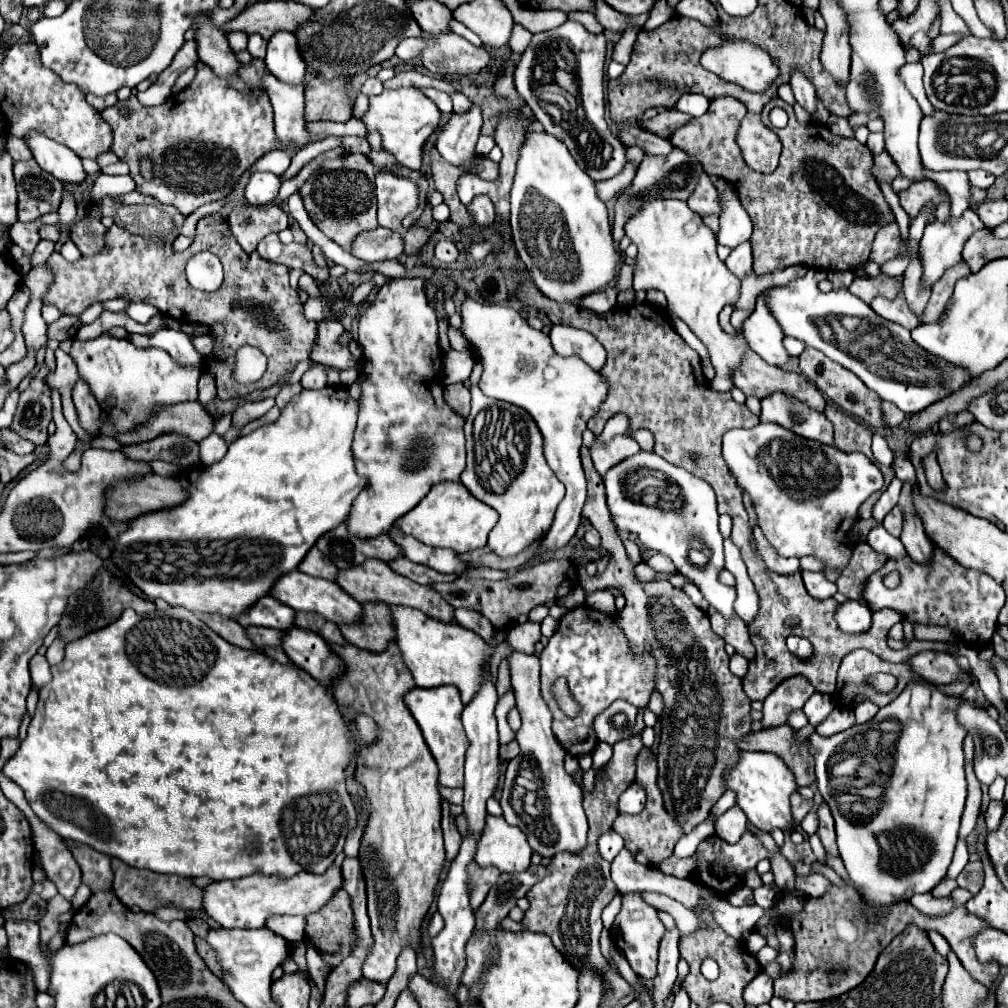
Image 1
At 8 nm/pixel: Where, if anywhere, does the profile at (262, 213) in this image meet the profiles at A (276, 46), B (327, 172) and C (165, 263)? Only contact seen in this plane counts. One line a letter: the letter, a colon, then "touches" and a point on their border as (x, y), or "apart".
A: apart
B: apart
C: touches (236, 239)

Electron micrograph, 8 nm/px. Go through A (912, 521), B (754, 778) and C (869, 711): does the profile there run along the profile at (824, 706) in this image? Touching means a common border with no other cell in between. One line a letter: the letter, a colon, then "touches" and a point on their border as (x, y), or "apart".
A: apart
B: apart
C: apart

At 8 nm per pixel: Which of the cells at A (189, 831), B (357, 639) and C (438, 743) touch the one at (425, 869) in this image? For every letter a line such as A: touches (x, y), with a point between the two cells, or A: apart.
A: touches (355, 721)
B: touches (369, 651)
C: touches (421, 732)

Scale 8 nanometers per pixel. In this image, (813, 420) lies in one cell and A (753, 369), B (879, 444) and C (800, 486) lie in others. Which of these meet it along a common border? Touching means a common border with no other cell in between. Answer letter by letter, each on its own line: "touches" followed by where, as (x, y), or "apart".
A: touches (794, 399)
B: apart
C: touches (796, 433)

